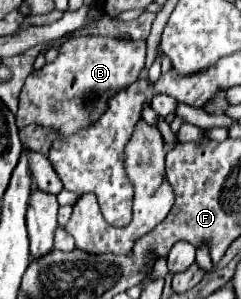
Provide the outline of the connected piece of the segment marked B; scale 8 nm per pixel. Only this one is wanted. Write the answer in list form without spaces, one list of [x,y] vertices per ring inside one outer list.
[[[76,37],[66,41],[58,57],[52,63],[46,63],[40,71],[32,71],[32,75],[26,79],[22,93],[20,93],[20,107],[16,113],[16,125],[19,129],[31,123],[52,127],[58,135],[72,135],[76,131],[82,131],[90,127],[90,123],[96,123],[108,107],[108,101],[116,95],[116,91],[122,91],[124,87],[132,85],[140,71],[144,69],[146,59],[146,41],[122,41],[112,37]]]

